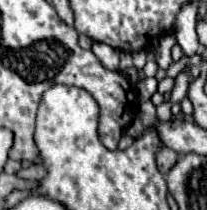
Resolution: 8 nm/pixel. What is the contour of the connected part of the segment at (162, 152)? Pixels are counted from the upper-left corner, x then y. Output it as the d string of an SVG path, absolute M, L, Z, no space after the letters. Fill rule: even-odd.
M159 147L159 151L157 151L157 167L159 167L159 171L165 175L175 165L177 157L179 155L175 151L171 151L169 147Z

